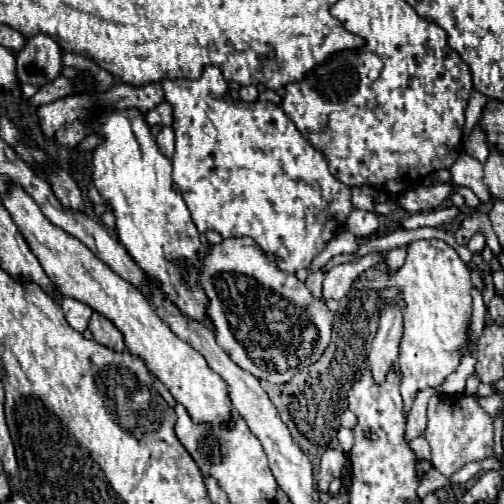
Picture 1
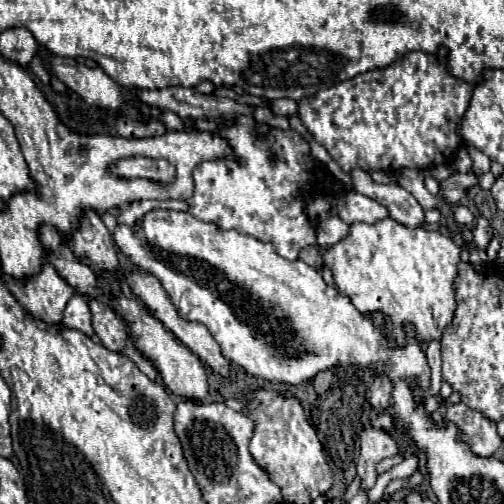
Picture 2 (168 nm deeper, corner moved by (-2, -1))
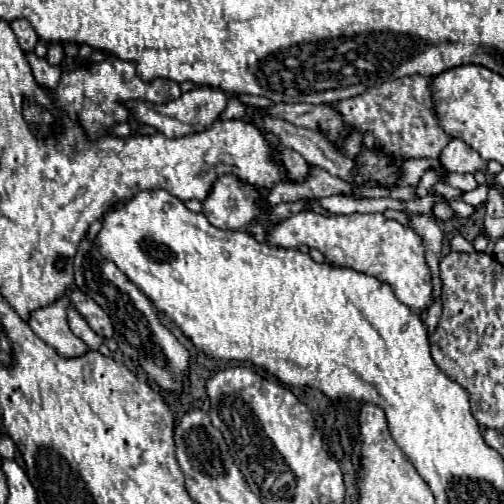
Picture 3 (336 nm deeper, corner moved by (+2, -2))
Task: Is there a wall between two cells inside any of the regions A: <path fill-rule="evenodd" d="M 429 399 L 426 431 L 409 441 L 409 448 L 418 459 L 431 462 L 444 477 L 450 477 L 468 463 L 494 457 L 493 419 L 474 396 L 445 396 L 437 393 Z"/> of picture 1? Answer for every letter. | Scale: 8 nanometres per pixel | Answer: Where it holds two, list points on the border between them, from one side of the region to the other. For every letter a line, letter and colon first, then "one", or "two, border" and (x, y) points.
A: two, border (423, 434), (429, 446), (431, 461)

